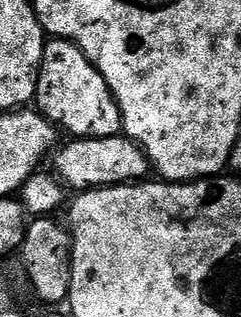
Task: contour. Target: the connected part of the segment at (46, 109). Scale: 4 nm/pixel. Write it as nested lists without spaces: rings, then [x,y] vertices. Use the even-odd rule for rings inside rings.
[[[66,38],[46,41],[41,68],[37,71],[35,109],[74,139],[106,138],[122,133],[119,104],[107,88],[107,80],[103,80],[81,49]]]

